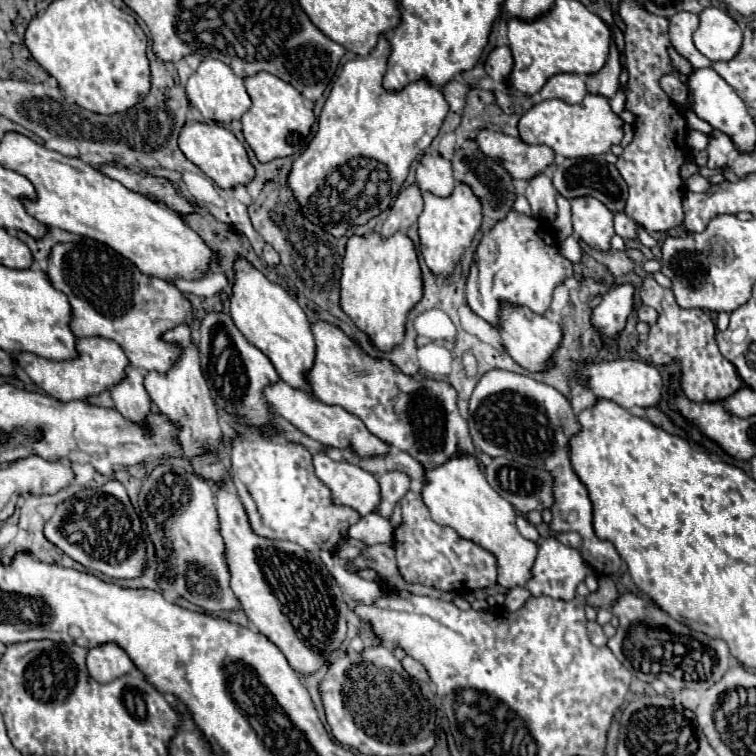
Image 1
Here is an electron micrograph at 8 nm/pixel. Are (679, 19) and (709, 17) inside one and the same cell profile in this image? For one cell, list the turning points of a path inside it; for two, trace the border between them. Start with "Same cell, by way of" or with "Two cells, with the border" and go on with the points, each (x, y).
Two cells, with the border (698, 15), (699, 26), (693, 33), (694, 46), (696, 46), (698, 52), (701, 52), (713, 63)

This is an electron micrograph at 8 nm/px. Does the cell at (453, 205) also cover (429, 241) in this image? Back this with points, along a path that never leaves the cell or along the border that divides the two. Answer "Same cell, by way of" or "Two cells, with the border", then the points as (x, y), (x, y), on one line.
Same cell, by way of (443, 239)

